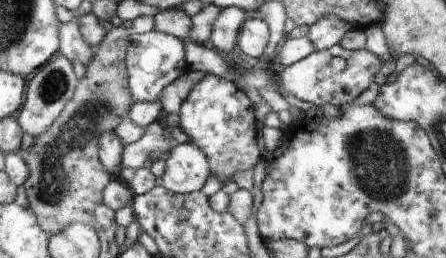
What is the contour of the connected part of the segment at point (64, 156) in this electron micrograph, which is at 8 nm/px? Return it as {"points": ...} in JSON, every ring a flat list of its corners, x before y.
{"points":[[118,23,108,27,106,36,97,45,97,52,92,62,85,68,85,75,79,79,74,94,68,101,60,116,50,125,46,132,35,138,33,146,17,149,29,168,29,177,23,184,31,208,34,210,41,228,56,234,72,223,84,223,93,226,96,205,103,200,103,190,112,180,112,174,104,170,104,164,98,160,99,136,103,132,114,131,116,124,121,122,122,116,128,112,130,104,130,77,126,74,124,56,131,43,132,31]]}

